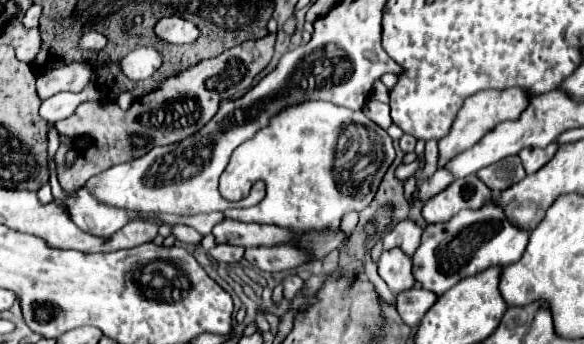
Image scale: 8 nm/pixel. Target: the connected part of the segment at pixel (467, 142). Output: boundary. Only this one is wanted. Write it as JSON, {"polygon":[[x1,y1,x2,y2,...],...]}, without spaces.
{"polygon":[[511,88,511,90,487,90,487,92,479,92,475,96,469,96,463,104,463,108,459,110,459,116,455,118,451,132,439,140,439,168,443,168,453,156,457,156,459,152,465,152,467,148,475,146,481,136,487,134,487,130,495,128,501,122,507,120,517,120,523,112,523,108,527,108,527,92,519,90,519,88]]}

